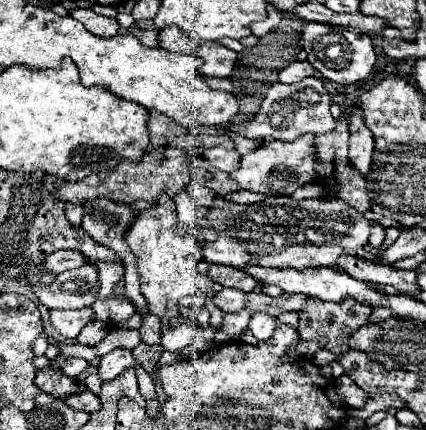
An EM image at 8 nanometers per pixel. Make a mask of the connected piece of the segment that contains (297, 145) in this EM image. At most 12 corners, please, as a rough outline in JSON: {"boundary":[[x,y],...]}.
{"boundary":[[313,136],[247,152],[231,178],[291,196],[313,176]]}

